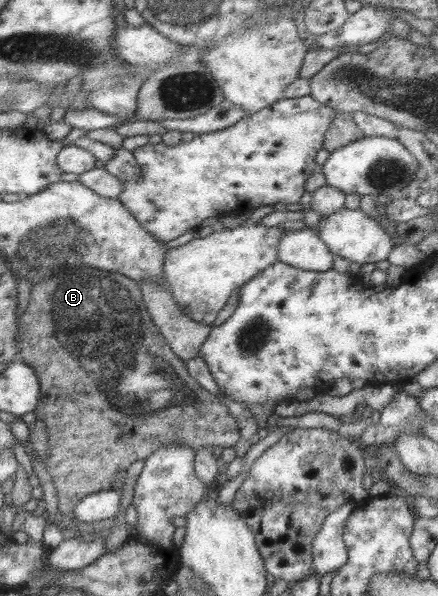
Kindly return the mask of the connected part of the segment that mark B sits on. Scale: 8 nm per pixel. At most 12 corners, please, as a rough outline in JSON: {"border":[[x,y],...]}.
{"border":[[81,267],[30,289],[58,514],[160,446],[239,427],[139,284]]}

